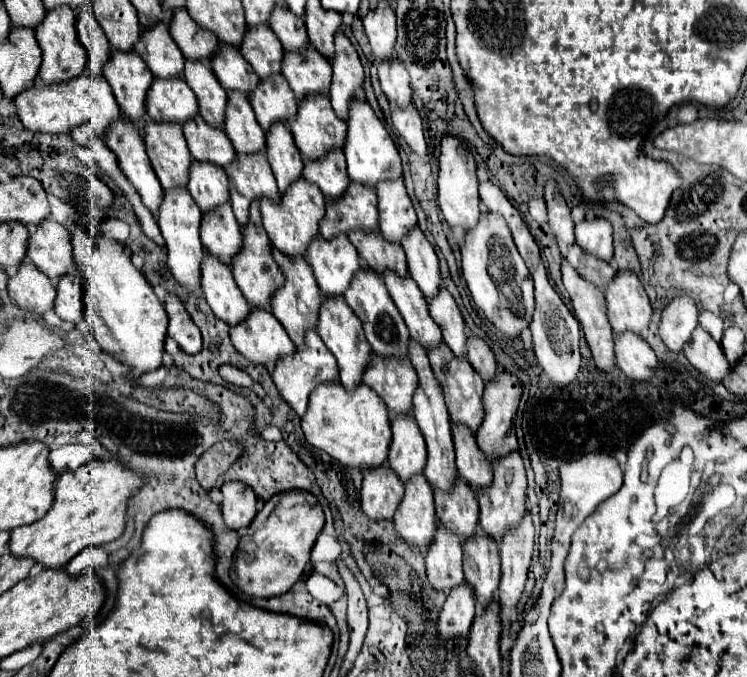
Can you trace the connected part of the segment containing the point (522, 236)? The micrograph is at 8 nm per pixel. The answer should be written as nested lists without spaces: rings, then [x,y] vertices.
[[[491,181],[487,183],[481,183],[479,185],[479,197],[485,205],[487,211],[491,213],[497,213],[501,217],[505,217],[505,223],[509,225],[511,229],[511,235],[513,235],[513,241],[523,257],[523,261],[527,263],[529,271],[531,271],[531,277],[535,281],[535,315],[533,315],[533,321],[531,321],[531,333],[533,333],[533,349],[535,349],[535,357],[537,357],[537,365],[541,367],[543,375],[555,385],[555,387],[569,387],[579,369],[581,369],[581,351],[579,351],[579,321],[571,315],[571,311],[565,307],[565,303],[561,301],[561,297],[557,295],[557,291],[551,287],[549,279],[547,279],[547,271],[545,271],[545,265],[541,261],[541,255],[539,255],[539,247],[535,245],[525,221],[521,219],[519,211],[509,203],[509,199],[505,197],[505,193],[495,187]]]

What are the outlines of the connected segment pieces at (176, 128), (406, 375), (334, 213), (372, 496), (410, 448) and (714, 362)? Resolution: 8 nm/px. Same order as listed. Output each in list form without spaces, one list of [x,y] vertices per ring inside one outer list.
[[[145,125],[145,145],[151,165],[165,191],[187,187],[191,171],[191,153],[187,149],[181,125]]]
[[[373,355],[365,371],[365,385],[369,385],[387,405],[391,415],[409,415],[413,393],[417,391],[417,373],[409,361],[389,361]]]
[[[349,185],[341,201],[329,201],[325,219],[321,221],[321,237],[335,239],[351,229],[379,231],[377,193],[363,185]]]
[[[379,467],[363,477],[361,509],[371,521],[391,521],[399,503],[403,501],[405,487],[389,467]]]
[[[393,417],[393,439],[389,445],[389,467],[407,483],[413,475],[423,473],[427,463],[427,449],[421,431],[413,417]]]
[[[701,327],[695,329],[691,341],[685,345],[683,351],[689,363],[695,367],[695,371],[699,371],[709,381],[721,383],[725,375],[731,373],[731,365],[725,359],[721,345]]]

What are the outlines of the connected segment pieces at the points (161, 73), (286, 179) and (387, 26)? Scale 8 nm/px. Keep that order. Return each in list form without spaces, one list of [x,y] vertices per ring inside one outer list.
[[[157,25],[157,29],[143,33],[141,41],[135,45],[135,53],[147,63],[155,77],[161,79],[183,77],[185,57],[177,49],[177,43],[169,37],[167,25]]]
[[[273,125],[273,129],[267,133],[265,153],[275,173],[277,185],[281,193],[285,193],[285,189],[289,189],[291,183],[301,179],[303,173],[303,159],[299,149],[295,147],[291,129],[287,125]]]
[[[381,1],[375,11],[369,11],[367,17],[363,19],[365,33],[371,43],[371,51],[379,61],[387,61],[395,53],[395,39],[397,39],[397,29],[395,29],[395,11]]]

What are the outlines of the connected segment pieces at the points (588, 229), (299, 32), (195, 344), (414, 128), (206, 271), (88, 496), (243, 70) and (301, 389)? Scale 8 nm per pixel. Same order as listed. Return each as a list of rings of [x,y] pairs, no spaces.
[[[593,219],[581,221],[575,225],[575,239],[585,253],[601,259],[611,261],[613,257],[613,229],[607,219]]]
[[[279,1],[279,5],[273,9],[271,29],[279,37],[283,49],[289,53],[295,53],[295,51],[301,53],[309,47],[305,23],[299,17],[295,17],[293,13],[289,13],[289,9],[283,5],[283,1]]]
[[[173,293],[167,295],[165,311],[167,311],[167,317],[169,317],[167,335],[171,339],[175,339],[185,353],[189,353],[189,355],[199,353],[201,351],[201,331],[189,319],[189,315],[187,315],[183,303],[177,299],[177,295],[173,295]]]
[[[411,105],[409,109],[393,109],[391,113],[393,125],[399,131],[399,135],[405,139],[405,143],[411,147],[413,153],[417,153],[419,157],[427,155],[427,143],[423,137],[423,127],[421,127],[421,115],[417,113],[417,109]]]
[[[209,253],[205,255],[201,265],[201,285],[203,285],[205,301],[209,303],[213,313],[229,327],[239,325],[249,317],[251,307],[247,305],[245,297],[235,285],[231,267],[221,265]]]
[[[91,459],[77,471],[63,473],[53,487],[53,505],[47,515],[31,525],[11,531],[9,553],[19,559],[33,559],[43,569],[61,569],[71,557],[89,545],[103,545],[119,539],[125,527],[125,509],[131,489],[141,487],[141,477],[125,469],[117,459]]]
[[[221,47],[221,51],[217,53],[217,57],[213,57],[211,63],[211,69],[225,91],[251,93],[253,89],[257,89],[259,77],[251,69],[251,65],[241,57],[239,49]]]
[[[309,331],[305,337],[307,349],[297,349],[297,353],[293,357],[285,357],[281,361],[277,361],[271,377],[273,383],[277,385],[281,397],[291,405],[291,409],[303,417],[303,413],[307,411],[307,403],[309,403],[309,395],[311,391],[319,385],[319,383],[333,383],[339,379],[339,367],[337,361],[333,357],[333,353],[325,347],[325,343],[321,341],[321,337],[315,331]]]

